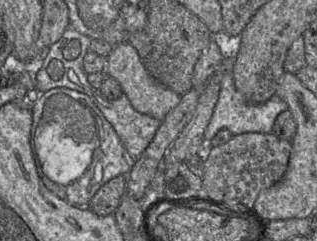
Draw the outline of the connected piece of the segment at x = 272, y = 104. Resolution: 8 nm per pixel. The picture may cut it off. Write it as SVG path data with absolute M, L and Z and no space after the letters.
M226 72L220 83L220 92L217 104L208 126L204 132L206 142L211 142L216 133L222 129L228 129L233 135L242 133L272 133L276 117L288 110L287 103L274 95L260 104L250 104L244 96L236 89L232 72Z

